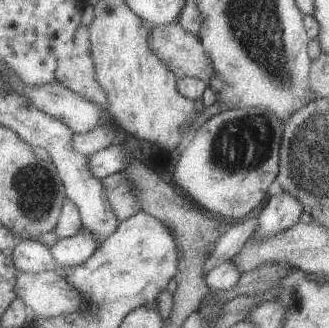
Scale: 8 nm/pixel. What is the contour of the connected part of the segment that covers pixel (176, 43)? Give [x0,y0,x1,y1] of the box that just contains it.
[148,21,214,83]

